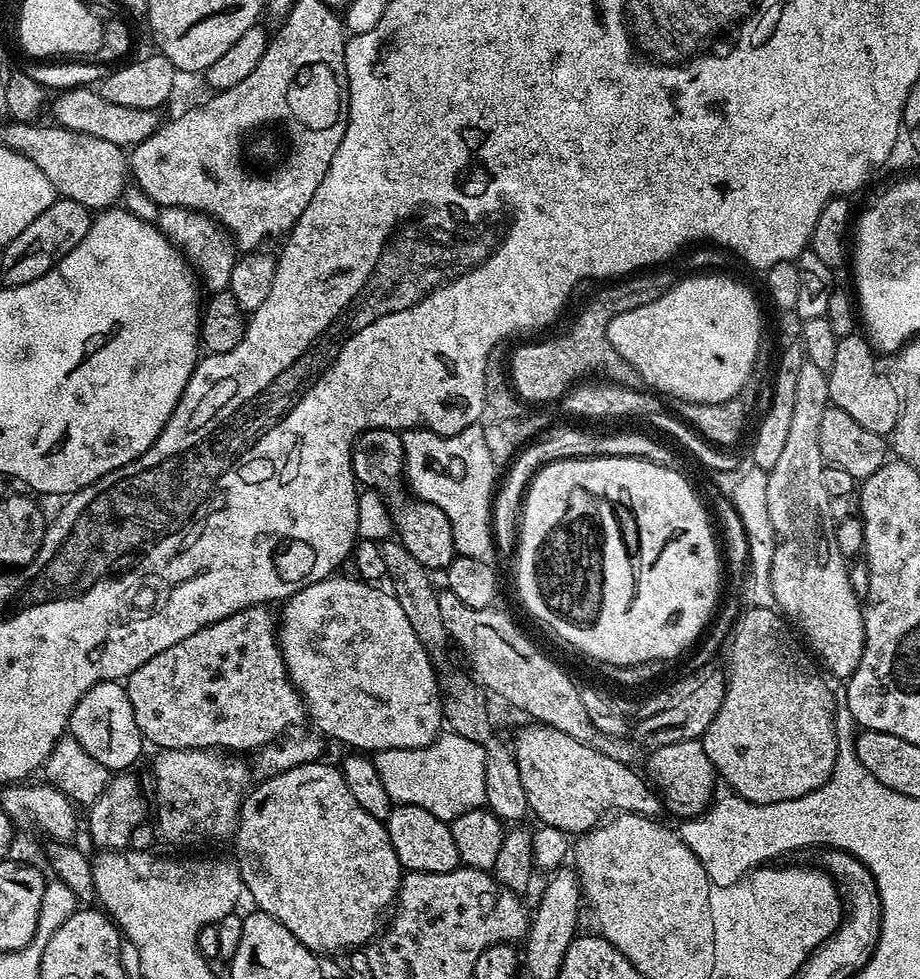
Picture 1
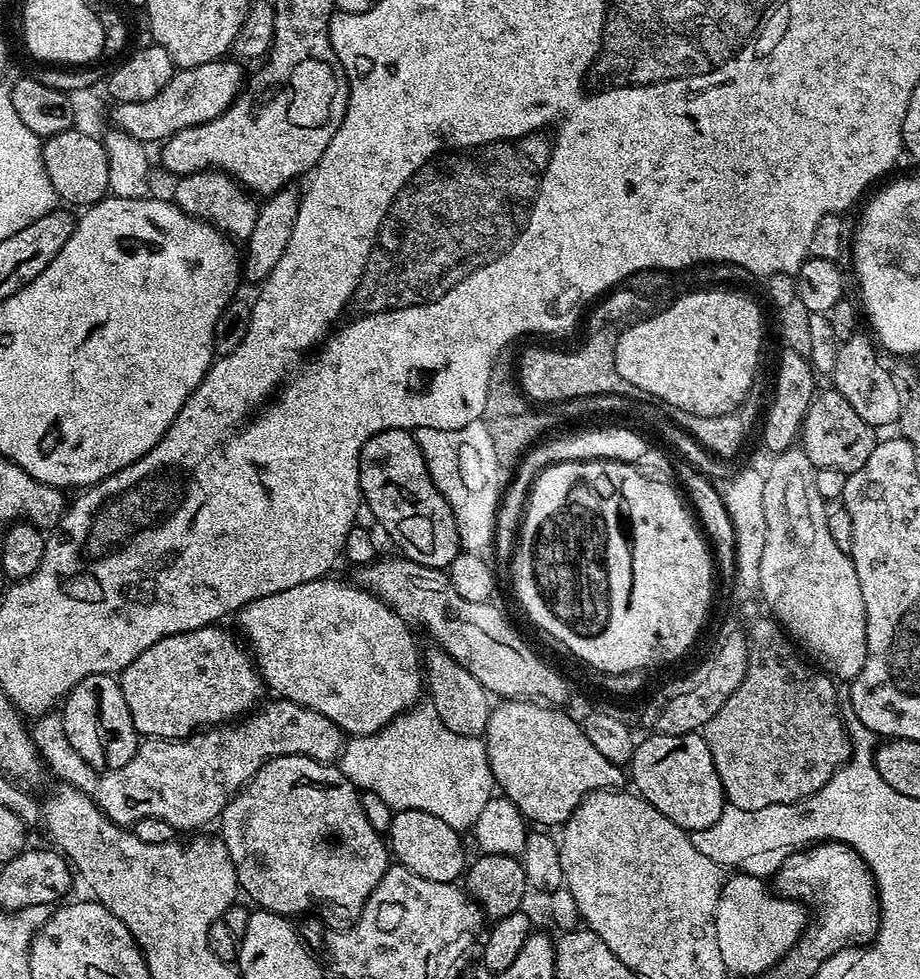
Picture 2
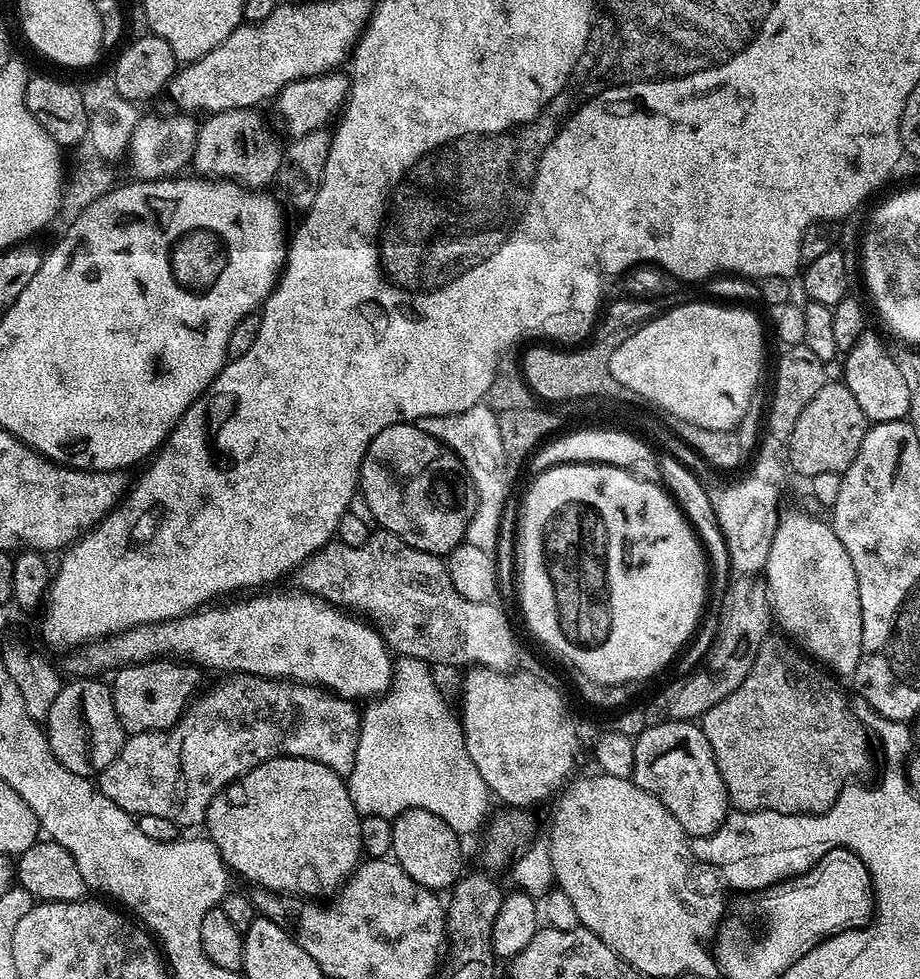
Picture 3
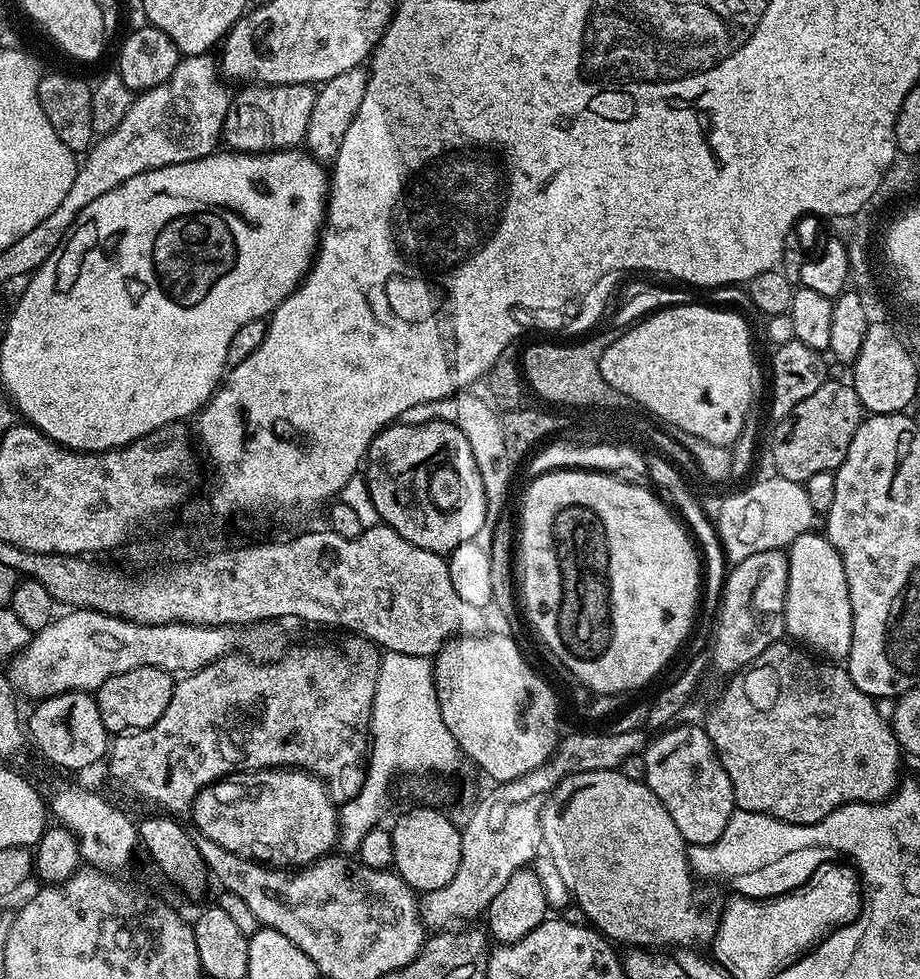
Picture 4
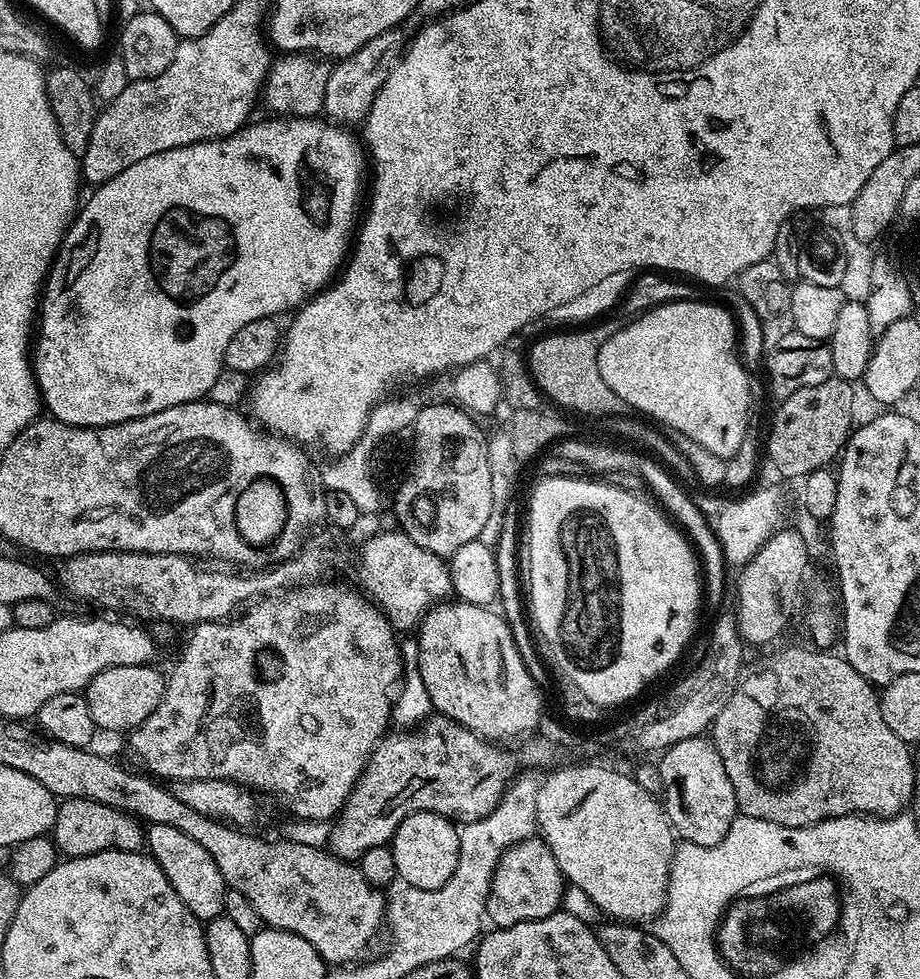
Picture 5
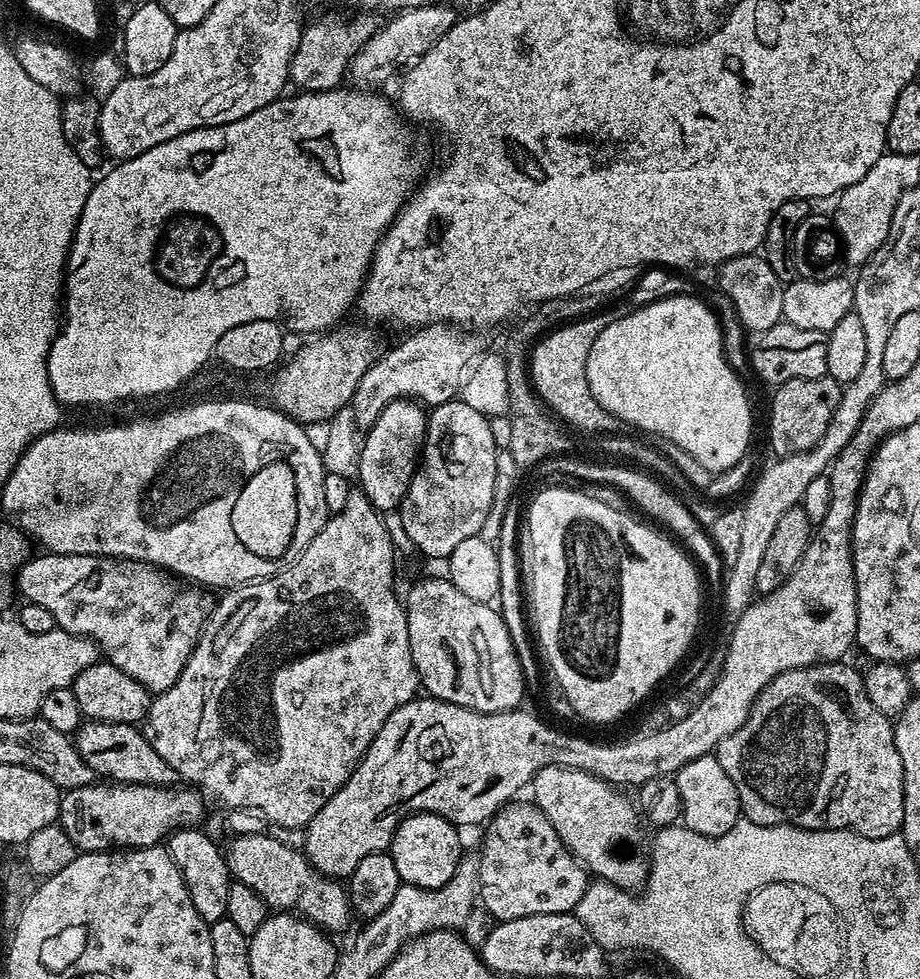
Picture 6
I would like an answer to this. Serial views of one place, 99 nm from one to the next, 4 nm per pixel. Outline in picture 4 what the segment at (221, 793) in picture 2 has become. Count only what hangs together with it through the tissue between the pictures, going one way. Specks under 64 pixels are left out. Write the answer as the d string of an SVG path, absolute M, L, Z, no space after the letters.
M348 638L344 644L344 652L335 652L332 648L300 648L297 652L289 651L275 662L261 662L243 654L223 656L197 672L181 675L175 681L170 706L166 706L166 714L154 722L154 726L143 728L137 732L126 732L117 735L110 744L110 755L106 765L112 776L124 788L129 788L136 796L157 804L157 809L168 814L187 813L196 800L196 795L208 784L216 780L231 777L237 772L254 772L262 768L305 768L314 772L328 786L328 792L337 805L347 803L362 789L365 776L365 765L369 755L369 728L371 726L371 710L374 706L375 684L379 674L381 653L372 641L363 638Z

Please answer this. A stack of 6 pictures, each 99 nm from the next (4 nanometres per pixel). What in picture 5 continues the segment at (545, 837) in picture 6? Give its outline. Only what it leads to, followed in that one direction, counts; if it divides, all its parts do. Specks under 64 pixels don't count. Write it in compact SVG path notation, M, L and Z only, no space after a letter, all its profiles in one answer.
M543 838L523 840L500 855L488 895L489 921L497 928L514 926L518 922L541 920L561 911L566 881L558 862Z

